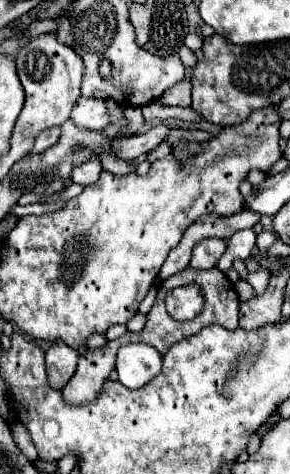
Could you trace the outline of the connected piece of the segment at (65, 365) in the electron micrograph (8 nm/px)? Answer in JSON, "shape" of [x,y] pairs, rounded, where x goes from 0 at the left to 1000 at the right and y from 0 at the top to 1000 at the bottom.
{"shape":[[[217,719],[183,724],[162,736],[162,800],[183,821],[217,821],[266,778],[272,745]]]}

